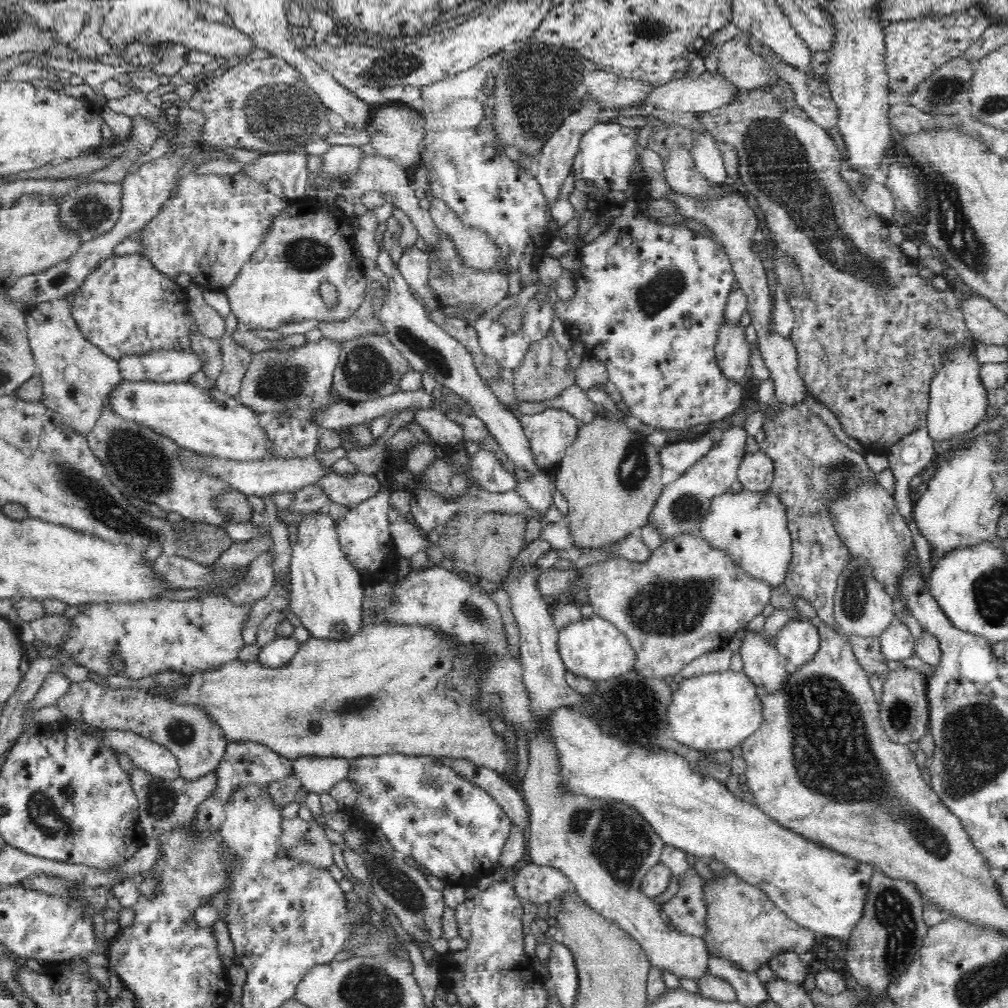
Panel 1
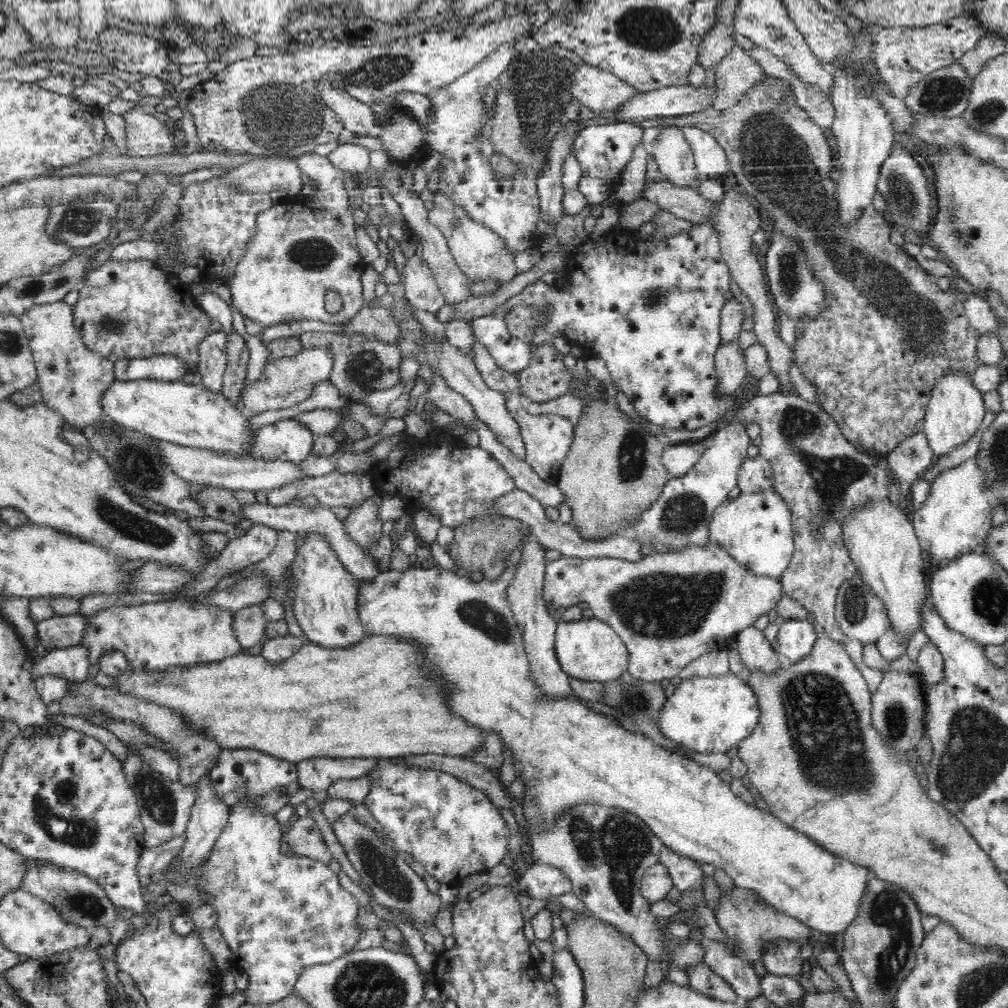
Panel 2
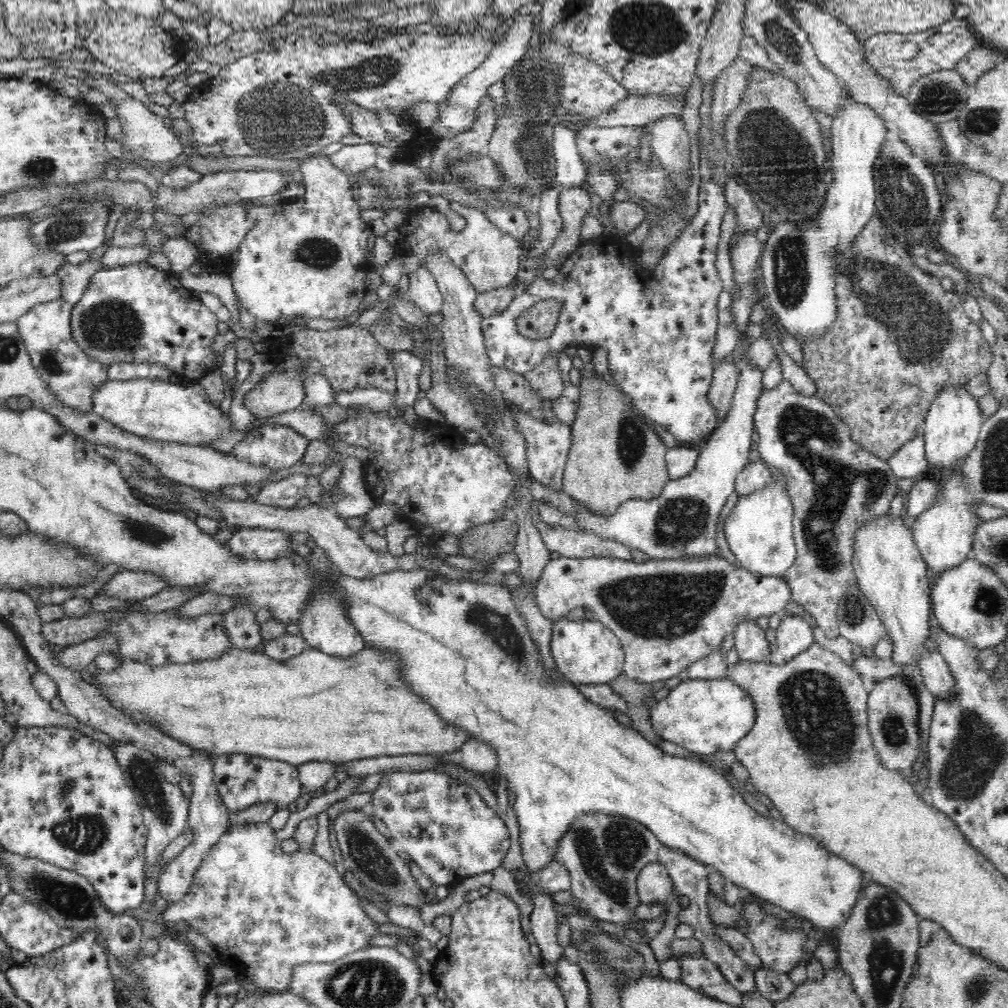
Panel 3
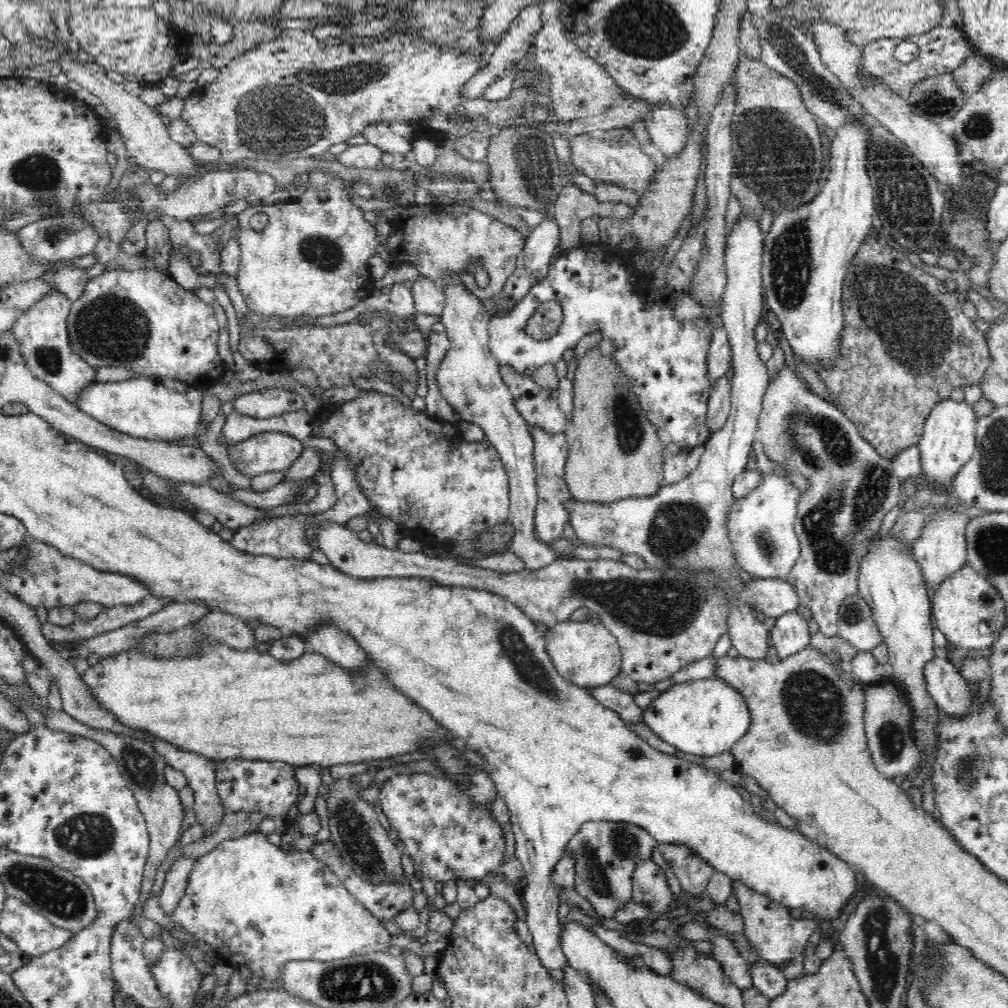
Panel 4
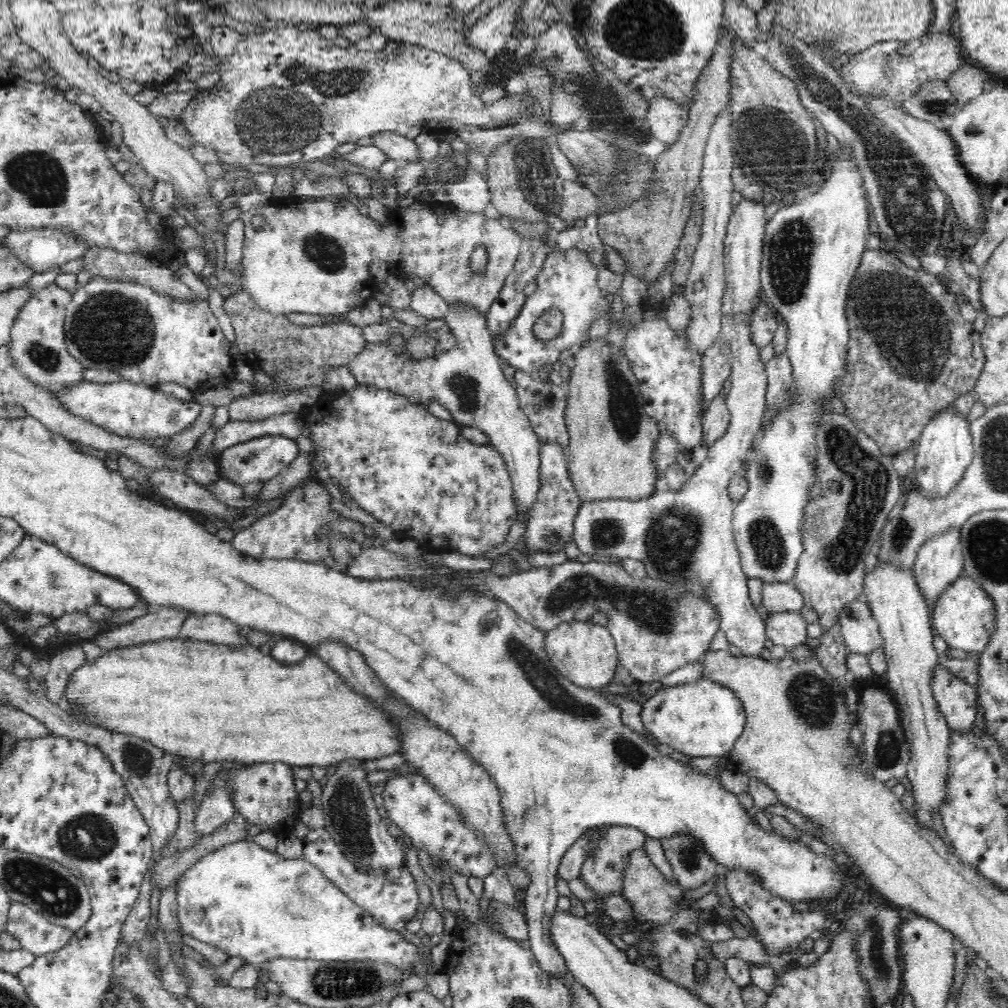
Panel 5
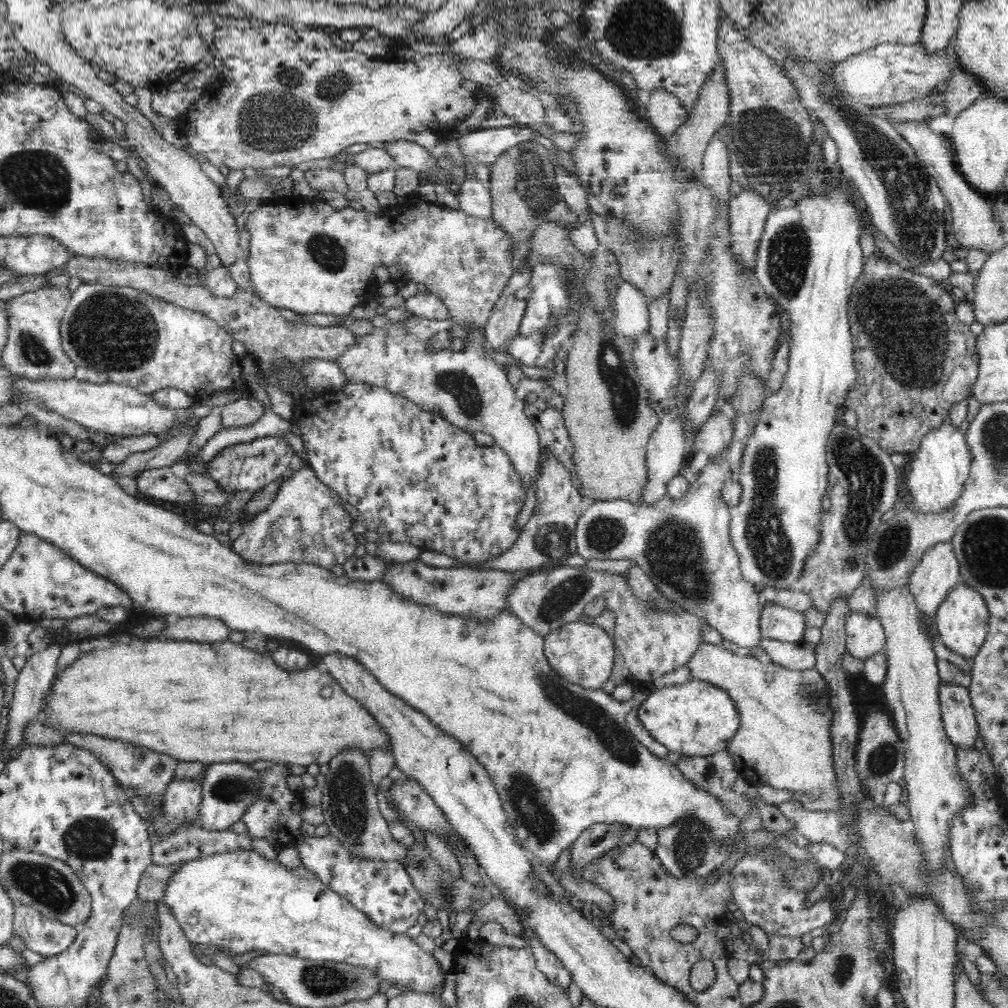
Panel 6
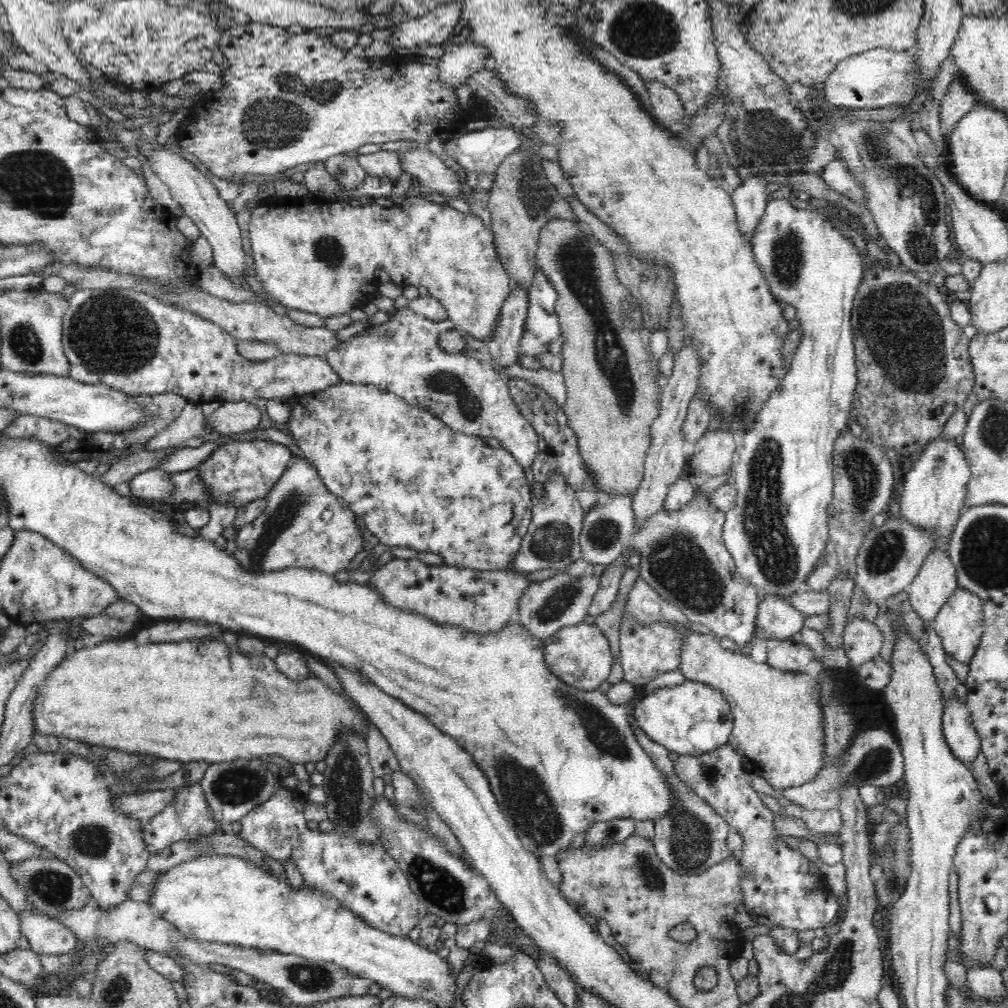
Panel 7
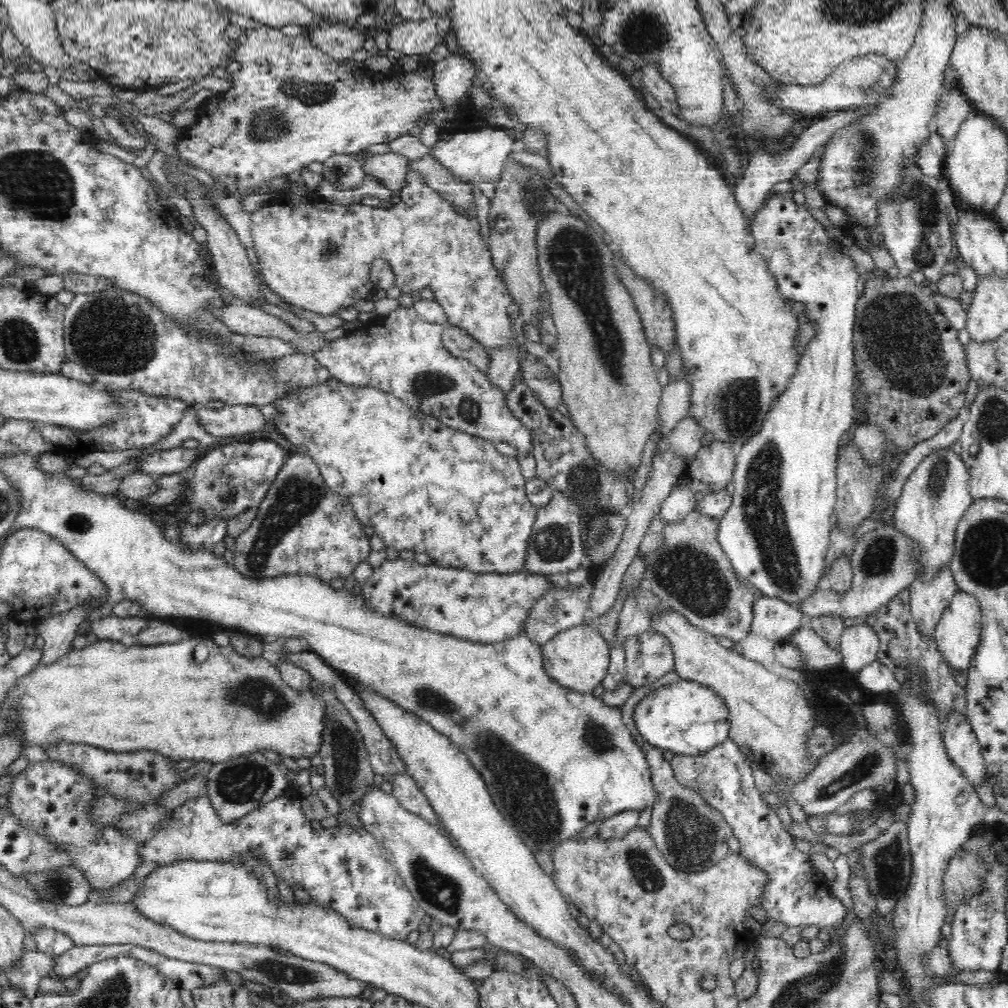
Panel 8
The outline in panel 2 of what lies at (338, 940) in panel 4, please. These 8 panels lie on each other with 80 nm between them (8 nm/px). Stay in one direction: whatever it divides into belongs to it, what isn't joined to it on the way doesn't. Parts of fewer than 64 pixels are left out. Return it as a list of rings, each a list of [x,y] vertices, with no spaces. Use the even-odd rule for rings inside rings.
[[[259,798],[254,800],[248,799],[246,802],[234,803],[234,806],[229,806],[229,817],[226,826],[222,829],[220,836],[217,838],[213,846],[210,856],[208,856],[208,867],[206,868],[206,886],[202,886],[203,894],[208,896],[207,904],[214,907],[218,916],[215,927],[220,930],[221,936],[228,944],[232,958],[237,958],[238,968],[246,971],[248,974],[248,988],[244,990],[246,996],[245,1004],[252,1007],[272,1007],[274,1004],[285,1000],[287,996],[295,993],[295,985],[298,977],[305,972],[305,968],[316,964],[328,964],[337,958],[340,958],[348,952],[354,950],[358,940],[362,935],[362,930],[358,927],[356,918],[358,917],[359,909],[356,899],[346,890],[338,881],[338,875],[328,866],[324,866],[321,862],[312,858],[300,858],[296,855],[282,854],[280,844],[282,844],[282,824],[278,822],[276,813],[267,813],[261,808]]]

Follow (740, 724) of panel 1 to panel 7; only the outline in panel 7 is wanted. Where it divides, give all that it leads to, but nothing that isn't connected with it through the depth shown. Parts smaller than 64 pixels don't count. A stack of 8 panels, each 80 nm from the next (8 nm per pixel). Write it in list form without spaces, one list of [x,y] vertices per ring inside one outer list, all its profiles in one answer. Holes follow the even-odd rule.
[[[686,679],[682,684],[656,689],[634,708],[633,715],[648,737],[679,755],[700,755],[728,744],[734,713],[728,699],[710,685]]]

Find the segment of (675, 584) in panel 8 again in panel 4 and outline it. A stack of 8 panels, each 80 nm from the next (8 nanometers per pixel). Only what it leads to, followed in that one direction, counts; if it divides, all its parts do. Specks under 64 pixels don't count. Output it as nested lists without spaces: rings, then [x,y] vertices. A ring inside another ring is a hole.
[[[743,213],[740,214],[740,218],[733,226],[729,236],[725,240],[725,270],[727,275],[727,283],[725,286],[725,292],[723,294],[722,300],[722,314],[721,318],[724,321],[726,331],[728,331],[728,336],[730,337],[730,342],[732,343],[732,368],[733,368],[733,380],[732,380],[732,394],[730,396],[732,404],[731,411],[726,419],[726,422],[722,425],[722,428],[719,428],[716,432],[710,435],[710,438],[704,444],[704,452],[698,462],[698,466],[696,469],[691,471],[691,473],[682,480],[679,480],[675,483],[668,483],[667,486],[664,486],[660,489],[660,493],[656,494],[652,497],[640,497],[640,498],[625,498],[625,500],[620,500],[618,503],[614,505],[600,505],[597,503],[583,502],[578,500],[567,500],[564,502],[564,509],[566,509],[566,513],[568,513],[568,519],[570,519],[569,524],[573,527],[577,537],[579,540],[585,542],[585,544],[598,544],[599,546],[614,546],[618,547],[618,549],[624,551],[625,554],[638,554],[641,558],[644,558],[646,565],[649,565],[651,568],[658,569],[668,569],[671,565],[675,568],[682,569],[696,569],[698,572],[706,572],[710,569],[718,569],[719,572],[723,574],[726,580],[726,584],[732,582],[732,585],[738,584],[740,581],[740,572],[738,572],[736,560],[734,558],[734,553],[732,552],[732,547],[730,543],[730,539],[727,536],[727,520],[729,517],[729,513],[731,512],[731,508],[735,503],[733,498],[733,482],[734,478],[738,476],[745,468],[746,462],[748,462],[748,458],[750,458],[750,450],[754,449],[754,434],[756,434],[758,417],[761,411],[761,402],[762,397],[764,396],[766,387],[769,385],[769,376],[766,364],[762,364],[760,359],[758,358],[758,353],[756,352],[756,343],[757,340],[755,338],[755,328],[758,326],[759,321],[761,320],[762,314],[765,312],[764,305],[764,292],[763,292],[763,276],[761,273],[762,268],[762,255],[763,255],[763,242],[765,239],[765,235],[761,232],[760,225],[758,222],[753,222],[747,216],[743,216]],[[737,604],[730,614],[729,623],[728,634],[740,657],[750,660],[768,660],[770,634],[764,623],[750,608]]]

